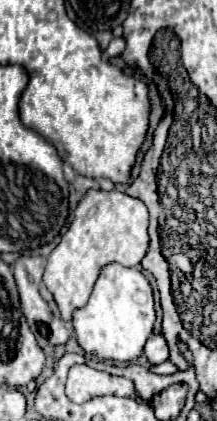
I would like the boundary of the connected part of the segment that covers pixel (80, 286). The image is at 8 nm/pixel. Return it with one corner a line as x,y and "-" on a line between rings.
89,190
85,194
75,210
75,222
47,258
43,274
43,284
53,294
63,320
69,322
73,312
87,304
101,268
113,262
121,262
123,266
141,264
149,246
147,218
149,214
145,204
125,192

